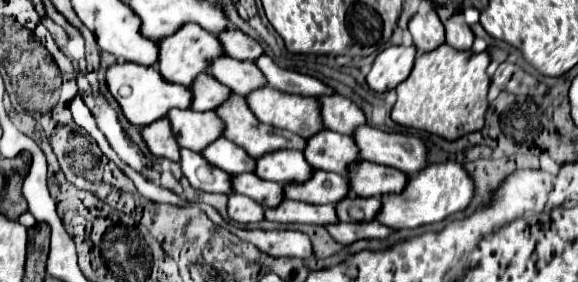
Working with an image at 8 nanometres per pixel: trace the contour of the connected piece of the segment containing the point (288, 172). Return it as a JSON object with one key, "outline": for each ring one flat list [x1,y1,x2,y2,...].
{"outline":[[274,151,256,159,256,175,280,185,306,183,312,179,312,165,300,151]]}

